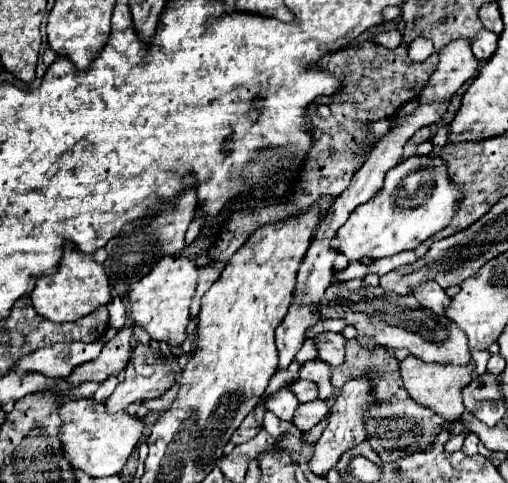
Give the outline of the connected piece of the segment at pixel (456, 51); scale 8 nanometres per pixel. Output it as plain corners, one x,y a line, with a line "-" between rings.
453,41
439,51
439,65
431,75
431,81
423,87
419,103
447,103
457,89
475,77
479,61
471,53
467,41

